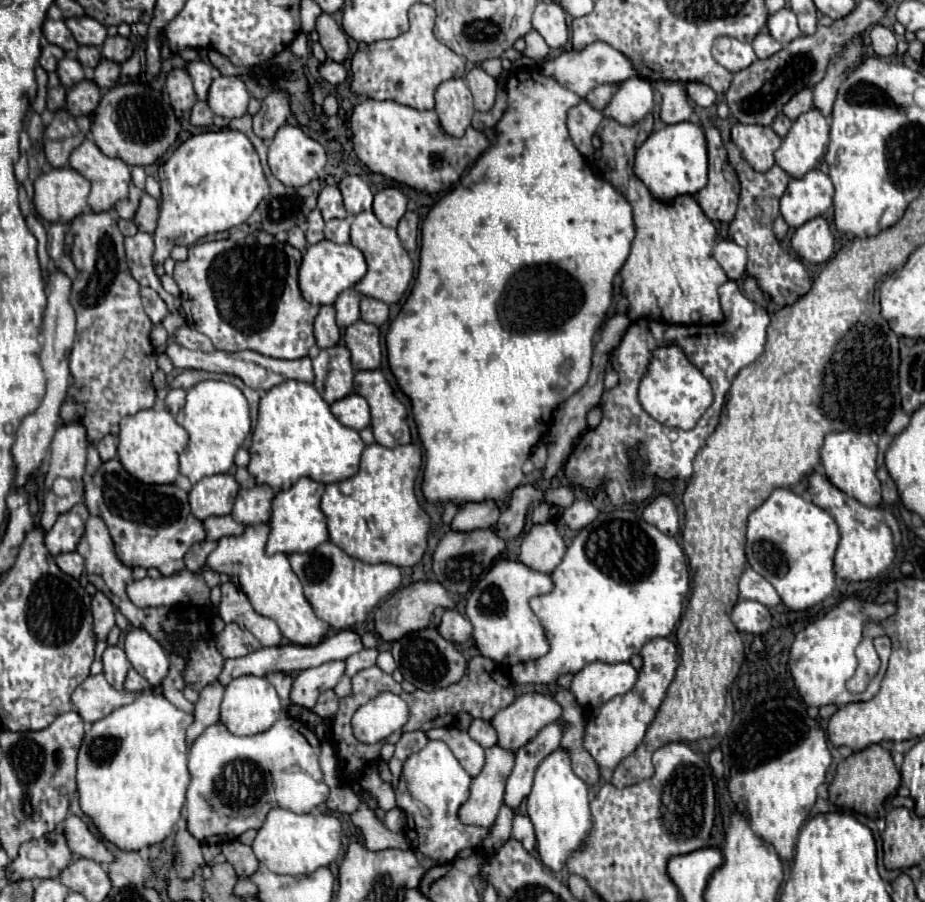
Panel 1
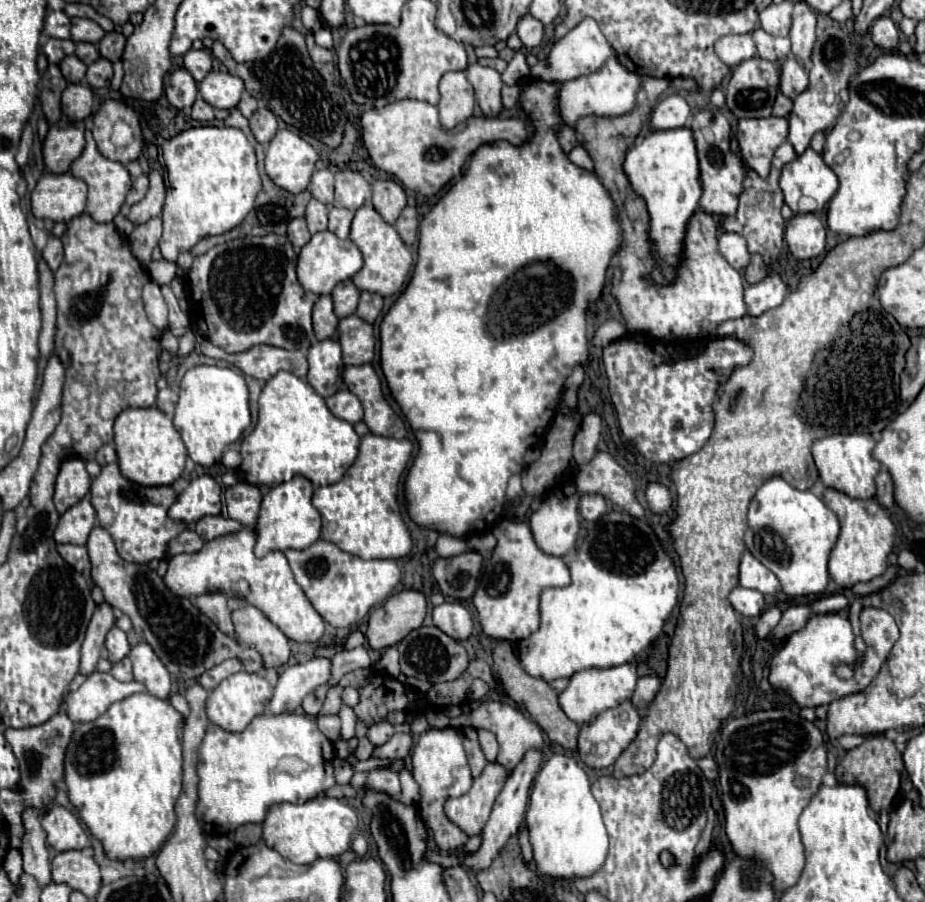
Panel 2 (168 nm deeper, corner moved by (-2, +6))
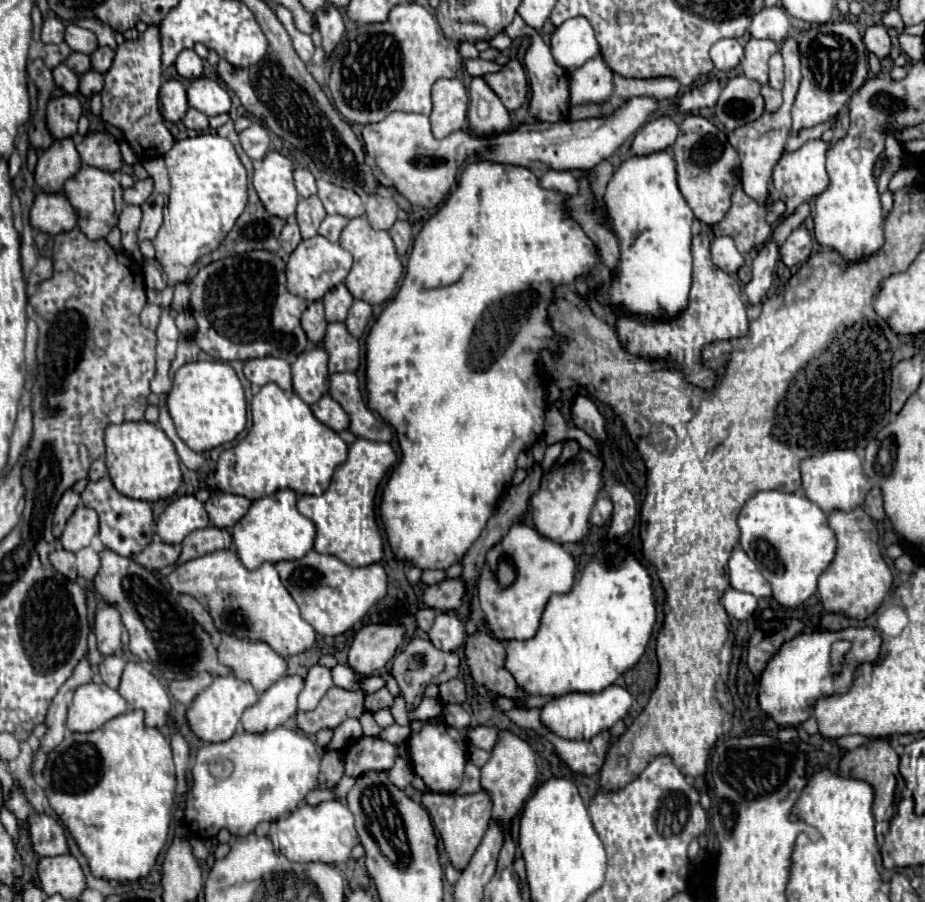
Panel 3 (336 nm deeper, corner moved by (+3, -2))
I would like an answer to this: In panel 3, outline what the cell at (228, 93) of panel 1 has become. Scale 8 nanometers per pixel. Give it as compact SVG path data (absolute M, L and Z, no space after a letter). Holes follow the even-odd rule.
M196 78L188 86L188 102L192 108L204 112L206 116L218 116L230 112L230 96L218 80Z

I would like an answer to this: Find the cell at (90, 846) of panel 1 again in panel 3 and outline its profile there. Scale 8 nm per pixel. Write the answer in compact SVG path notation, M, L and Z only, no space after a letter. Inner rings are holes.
M32 812L30 840L32 840L34 852L40 856L60 856L70 852L62 824L48 814Z

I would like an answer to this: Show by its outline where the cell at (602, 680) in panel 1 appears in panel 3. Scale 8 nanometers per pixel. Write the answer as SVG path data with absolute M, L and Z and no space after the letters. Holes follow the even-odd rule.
M610 684L602 692L594 692L594 694L568 692L560 698L554 698L542 708L542 724L566 740L590 740L598 732L608 730L618 720L626 718L630 706L632 706L630 692L618 684Z

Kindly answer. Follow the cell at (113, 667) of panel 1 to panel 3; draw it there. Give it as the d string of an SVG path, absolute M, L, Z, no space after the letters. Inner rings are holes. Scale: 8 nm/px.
M102 604L94 618L94 632L98 640L98 652L102 656L118 654L120 650L120 634L122 634L122 622L120 614L114 606Z

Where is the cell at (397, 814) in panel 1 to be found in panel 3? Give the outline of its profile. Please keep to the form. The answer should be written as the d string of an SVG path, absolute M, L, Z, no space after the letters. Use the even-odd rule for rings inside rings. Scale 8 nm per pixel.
M480 790L476 794L462 794L462 796L446 796L446 794L430 794L426 792L422 796L422 806L428 810L436 830L440 832L444 840L444 848L448 852L450 862L458 868L464 870L468 860L472 858L476 846L480 844L490 818L492 818L492 800L486 790Z

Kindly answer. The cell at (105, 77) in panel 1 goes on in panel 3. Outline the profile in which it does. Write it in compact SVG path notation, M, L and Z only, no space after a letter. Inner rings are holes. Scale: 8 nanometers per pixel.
M150 24L146 32L142 32L136 40L126 40L118 46L116 58L112 62L112 68L102 76L96 70L88 70L80 76L80 92L84 96L98 94L102 88L102 120L108 124L120 128L130 142L132 150L140 160L150 160L156 156L164 156L172 144L174 138L164 126L160 108L158 108L158 92L160 92L160 80L162 80L162 42L160 42L160 30L156 24Z

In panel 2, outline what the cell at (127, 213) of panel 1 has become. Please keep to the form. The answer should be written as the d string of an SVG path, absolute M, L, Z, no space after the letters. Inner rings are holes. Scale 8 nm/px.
M147 174L135 178L135 180L133 180L133 186L131 186L129 194L127 194L127 202L125 202L125 204L127 204L127 206L133 206L135 202L139 202L139 200L145 196L147 188L149 188L149 178L147 178Z

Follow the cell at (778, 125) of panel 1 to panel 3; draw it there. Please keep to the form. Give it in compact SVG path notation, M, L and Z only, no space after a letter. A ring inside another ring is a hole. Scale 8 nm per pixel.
M768 84L762 86L762 96L766 100L766 112L776 112L780 108L780 102L782 102L782 94L774 88L770 88Z

